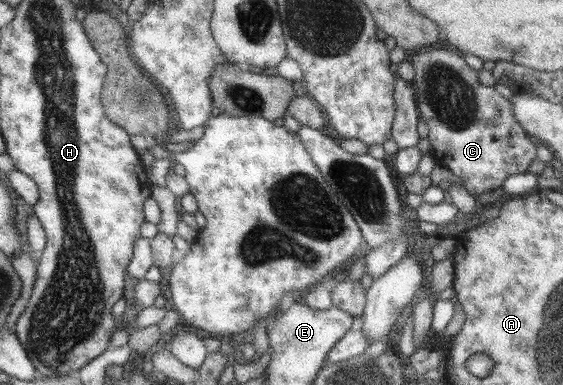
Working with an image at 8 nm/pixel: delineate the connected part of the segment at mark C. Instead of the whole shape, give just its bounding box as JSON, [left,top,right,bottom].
[411,45,537,197]

